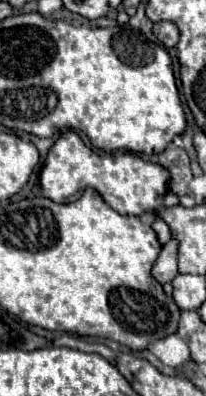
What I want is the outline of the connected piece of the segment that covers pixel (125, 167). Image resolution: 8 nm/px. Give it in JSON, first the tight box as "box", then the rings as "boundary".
{"box":[40,131,168,215],"boundary":[[[66,131],[56,139],[40,171],[40,187],[46,199],[70,203],[76,201],[86,187],[92,187],[120,215],[142,215],[158,209],[168,189],[168,179],[166,169],[129,151],[94,153],[74,131]]]}

